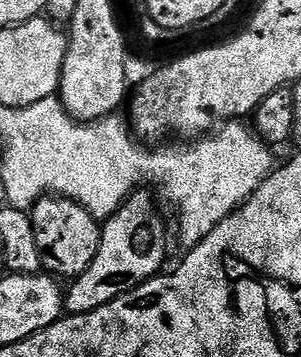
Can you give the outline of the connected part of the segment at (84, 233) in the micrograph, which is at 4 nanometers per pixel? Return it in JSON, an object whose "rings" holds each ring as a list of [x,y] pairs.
{"rings":[[[41,196],[34,207],[29,209],[32,230],[36,230],[36,250],[40,250],[43,269],[55,278],[70,276],[76,278],[92,266],[92,258],[100,250],[102,229],[84,206],[66,196]]]}

